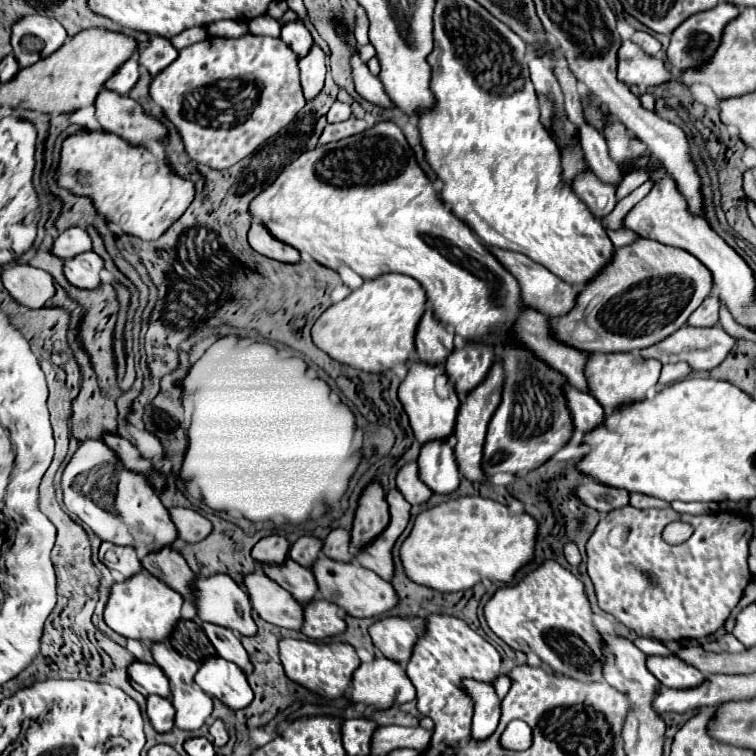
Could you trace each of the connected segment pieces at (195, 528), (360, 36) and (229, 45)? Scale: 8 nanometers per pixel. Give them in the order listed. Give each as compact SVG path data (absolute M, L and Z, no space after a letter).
M171 507L169 515L171 515L171 521L175 523L175 529L179 531L179 539L187 543L197 543L211 533L211 523L193 509Z
M359 7L359 9L357 9L355 27L353 27L353 35L355 35L355 41L357 41L357 45L367 45L367 43L369 43L369 37L367 37L367 29L369 29L369 21L367 21L367 15L365 15L365 11Z
M209 37L179 51L179 59L151 79L149 97L181 135L185 153L211 169L227 169L287 127L303 109L297 55L273 37Z

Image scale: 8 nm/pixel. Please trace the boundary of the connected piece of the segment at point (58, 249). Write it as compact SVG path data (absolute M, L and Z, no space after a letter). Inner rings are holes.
M71 227L63 231L51 245L51 255L59 259L71 259L83 251L91 249L91 239L87 237L85 229L81 227Z

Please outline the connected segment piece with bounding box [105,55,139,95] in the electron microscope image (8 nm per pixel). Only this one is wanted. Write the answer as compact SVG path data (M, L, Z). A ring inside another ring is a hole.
M133 55L131 59L127 59L127 63L123 63L123 67L119 67L119 71L115 71L115 75L111 75L111 79L107 79L105 89L115 91L119 95L127 95L133 85L139 79L139 63L137 57Z

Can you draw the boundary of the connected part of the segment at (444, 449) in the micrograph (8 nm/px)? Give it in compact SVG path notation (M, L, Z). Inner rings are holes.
M455 439L429 441L419 451L419 477L433 493L451 493L459 487L459 471L453 457Z

